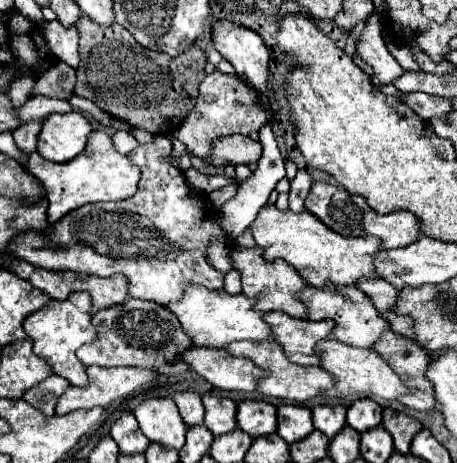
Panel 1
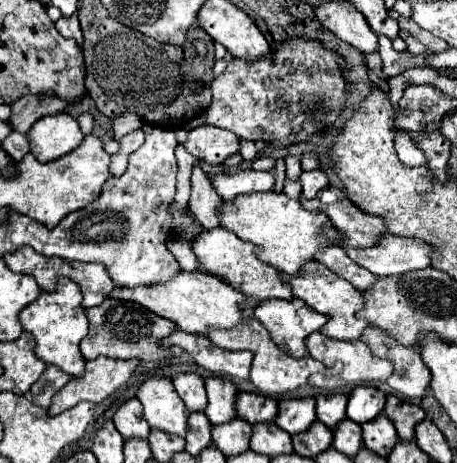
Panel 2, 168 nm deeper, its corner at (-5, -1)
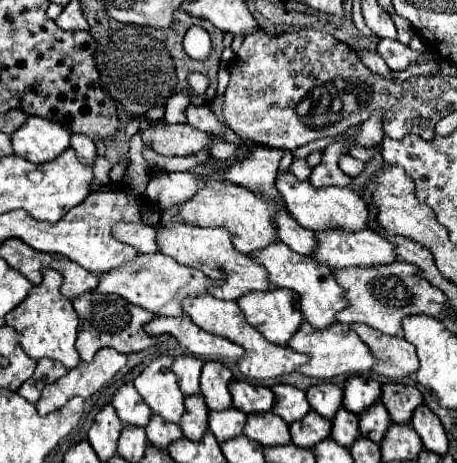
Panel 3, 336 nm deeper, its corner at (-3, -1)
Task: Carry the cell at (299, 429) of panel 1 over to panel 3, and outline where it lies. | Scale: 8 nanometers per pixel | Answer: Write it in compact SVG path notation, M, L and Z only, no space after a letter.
M274 385L272 393L274 393L272 411L278 417L282 417L288 425L294 421L300 421L310 411L310 403L306 399L306 393L292 387L292 385Z

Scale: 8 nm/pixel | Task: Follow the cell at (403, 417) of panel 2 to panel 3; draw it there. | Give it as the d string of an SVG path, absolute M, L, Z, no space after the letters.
M386 383L386 385L382 385L380 401L386 405L394 423L406 425L406 423L410 423L414 409L422 405L422 395L416 387Z

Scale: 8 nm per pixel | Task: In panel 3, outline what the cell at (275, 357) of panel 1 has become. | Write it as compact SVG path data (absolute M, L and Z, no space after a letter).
M204 295L204 297L200 297L200 299L188 299L188 303L184 303L184 309L188 311L188 317L192 317L192 321L194 321L200 329L204 329L204 331L208 331L208 333L212 333L212 335L224 337L224 339L240 345L240 347L246 351L244 359L240 361L240 371L242 371L242 375L244 375L248 381L252 381L252 383L294 373L296 367L300 367L300 365L304 365L304 363L310 361L308 355L296 353L296 351L292 351L292 349L288 349L288 347L276 347L274 343L268 343L268 341L258 333L258 329L252 327L252 325L246 321L244 313L242 313L242 309L236 305L236 301L222 301L222 299L216 299L216 297L212 297L212 295Z

